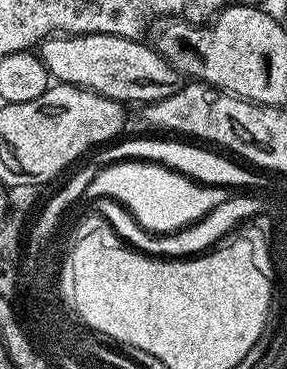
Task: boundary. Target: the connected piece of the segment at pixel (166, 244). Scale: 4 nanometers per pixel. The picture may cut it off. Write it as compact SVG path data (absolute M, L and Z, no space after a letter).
M236 193L233 201L227 203L227 207L219 207L219 211L215 211L215 215L211 215L211 219L202 219L184 231L170 234L155 234L152 231L147 231L146 228L135 220L127 207L117 199L100 199L94 204L93 211L94 214L100 215L103 220L111 222L114 228L119 227L119 231L125 237L125 241L134 240L136 244L139 244L139 248L147 251L150 255L162 252L176 252L180 257L194 257L206 252L208 249L214 248L220 241L226 240L232 234L230 231L238 223L243 223L246 219L254 220L256 218L256 208L260 206L258 201L252 203L252 200L252 198L244 198L241 194Z

